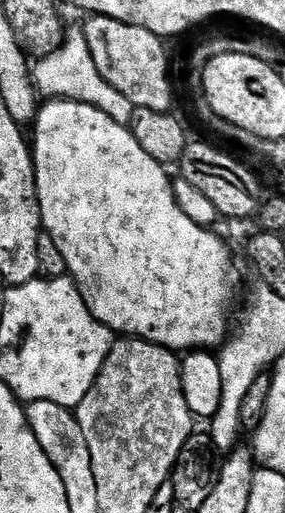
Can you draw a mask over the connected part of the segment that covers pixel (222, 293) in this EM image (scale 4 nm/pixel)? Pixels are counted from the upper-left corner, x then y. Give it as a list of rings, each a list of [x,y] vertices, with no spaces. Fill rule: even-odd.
[[[50,100],[39,109],[37,118],[32,123],[32,153],[34,155],[34,171],[36,172],[36,192],[40,200],[40,216],[42,229],[56,240],[56,248],[60,248],[60,256],[64,256],[66,273],[74,279],[80,296],[84,296],[84,304],[96,316],[96,320],[113,330],[115,335],[127,338],[143,338],[157,346],[163,346],[175,352],[193,352],[196,350],[213,351],[221,347],[228,338],[230,322],[226,317],[234,306],[234,293],[238,290],[238,278],[234,275],[234,262],[230,259],[230,250],[217,238],[213,229],[192,224],[188,216],[180,208],[174,195],[174,182],[169,178],[167,167],[160,165],[132,136],[129,126],[116,124],[112,116],[97,110],[83,102],[69,100]]]

